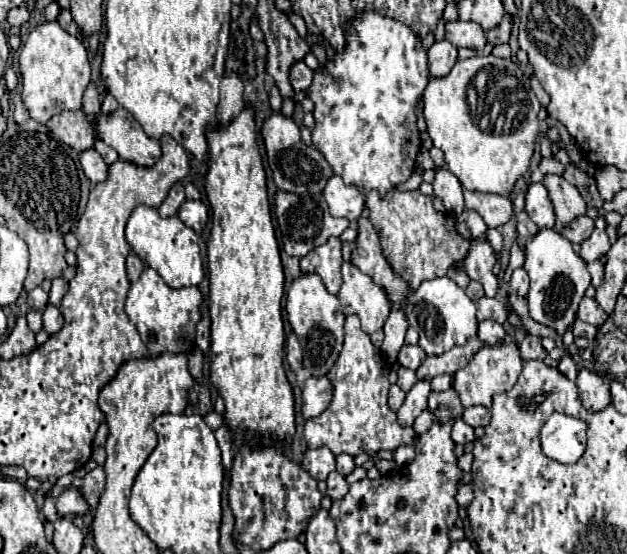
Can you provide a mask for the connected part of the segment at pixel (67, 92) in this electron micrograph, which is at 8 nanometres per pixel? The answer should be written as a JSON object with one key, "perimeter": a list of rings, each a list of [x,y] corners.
{"perimeter":[[[45,22],[27,36],[19,56],[19,72],[23,102],[39,124],[45,124],[53,114],[63,110],[81,110],[81,96],[91,80],[91,66],[83,42],[67,34],[59,22]]]}

